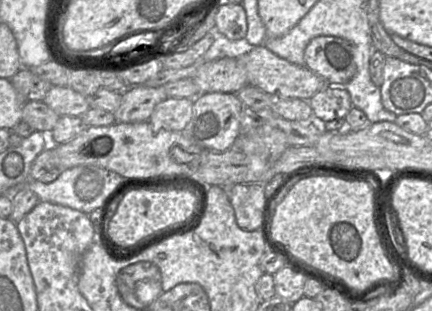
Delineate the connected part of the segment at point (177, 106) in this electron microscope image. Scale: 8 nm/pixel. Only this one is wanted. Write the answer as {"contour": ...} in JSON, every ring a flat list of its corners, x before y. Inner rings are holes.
{"contour":[[167,97,158,103,148,122,153,129,182,131,193,114,194,98]]}

